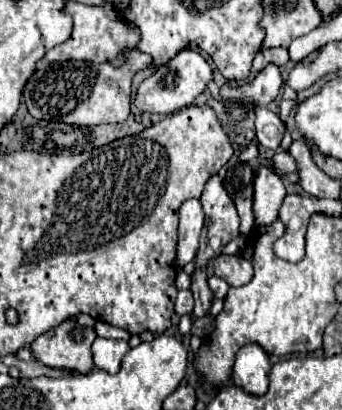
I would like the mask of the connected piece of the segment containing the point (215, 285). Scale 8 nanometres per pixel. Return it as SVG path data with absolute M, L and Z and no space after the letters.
M217 276L209 278L209 286L211 286L211 290L213 290L215 298L225 298L225 296L227 296L227 292L229 292L229 288L231 288L223 278L217 278Z

